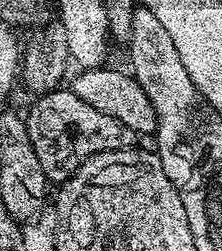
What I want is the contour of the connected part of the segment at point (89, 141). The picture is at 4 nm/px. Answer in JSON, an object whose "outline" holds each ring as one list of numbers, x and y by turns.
{"outline":[[57,88,41,94,35,99,36,103,26,113,30,142,34,144,34,152,38,155,38,164,42,164,42,172,48,177,49,183,63,184,76,169,90,156,101,154,107,150,123,150,131,147,134,135,114,116,106,116,106,112,100,112,86,100,81,100,70,88]]}

